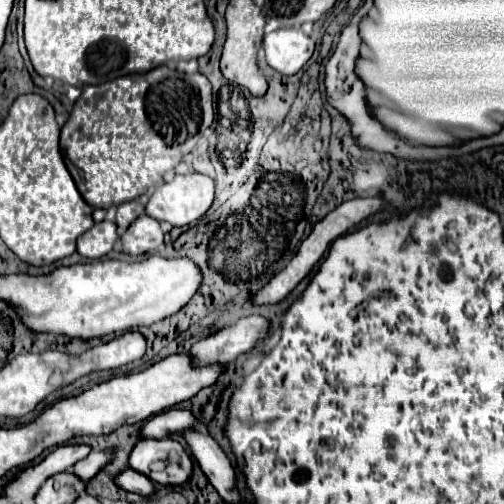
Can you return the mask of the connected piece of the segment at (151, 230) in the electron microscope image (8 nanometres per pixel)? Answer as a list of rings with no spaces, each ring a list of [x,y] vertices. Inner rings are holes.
[[[142,214],[122,234],[122,250],[128,256],[159,254],[160,247],[165,243],[165,234],[173,227],[178,226],[172,226],[170,222],[159,223],[151,216]]]

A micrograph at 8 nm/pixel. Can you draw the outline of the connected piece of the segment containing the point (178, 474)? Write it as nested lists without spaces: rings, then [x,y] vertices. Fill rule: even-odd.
[[[140,440],[130,454],[130,468],[160,486],[182,486],[194,474],[194,462],[178,440]]]

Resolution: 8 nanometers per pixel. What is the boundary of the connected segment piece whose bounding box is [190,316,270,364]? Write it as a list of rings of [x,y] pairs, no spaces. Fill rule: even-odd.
[[[248,316],[208,334],[190,350],[200,364],[234,362],[240,354],[254,350],[270,332],[270,320],[264,316]]]

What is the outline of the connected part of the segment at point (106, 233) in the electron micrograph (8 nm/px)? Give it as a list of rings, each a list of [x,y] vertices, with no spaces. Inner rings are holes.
[[[102,220],[76,240],[76,252],[84,258],[102,258],[112,250],[114,240],[116,240],[114,222]]]

